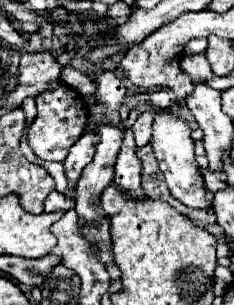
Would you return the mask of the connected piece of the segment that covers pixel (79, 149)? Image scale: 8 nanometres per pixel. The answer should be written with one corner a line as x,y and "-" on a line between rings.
86,131
72,147
70,153
64,161
64,169
66,169
66,177
70,181
78,181
82,169
94,159
96,153
96,145
98,145
100,137
96,131

